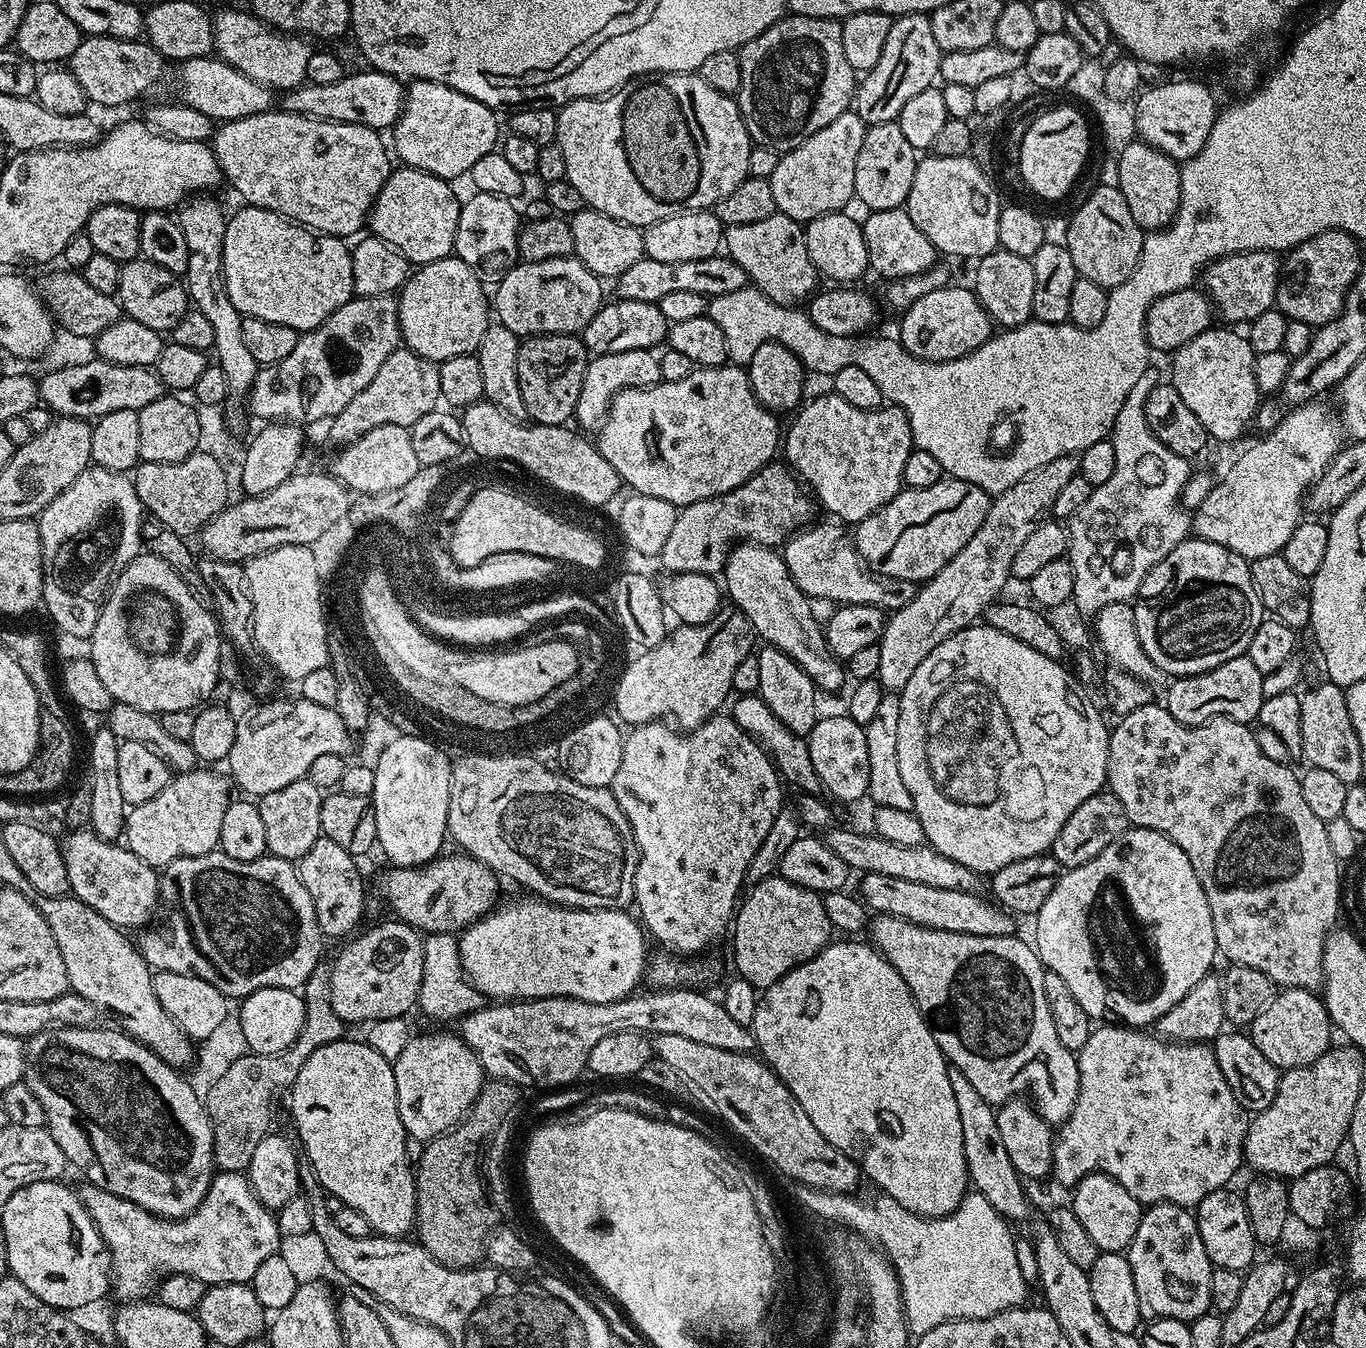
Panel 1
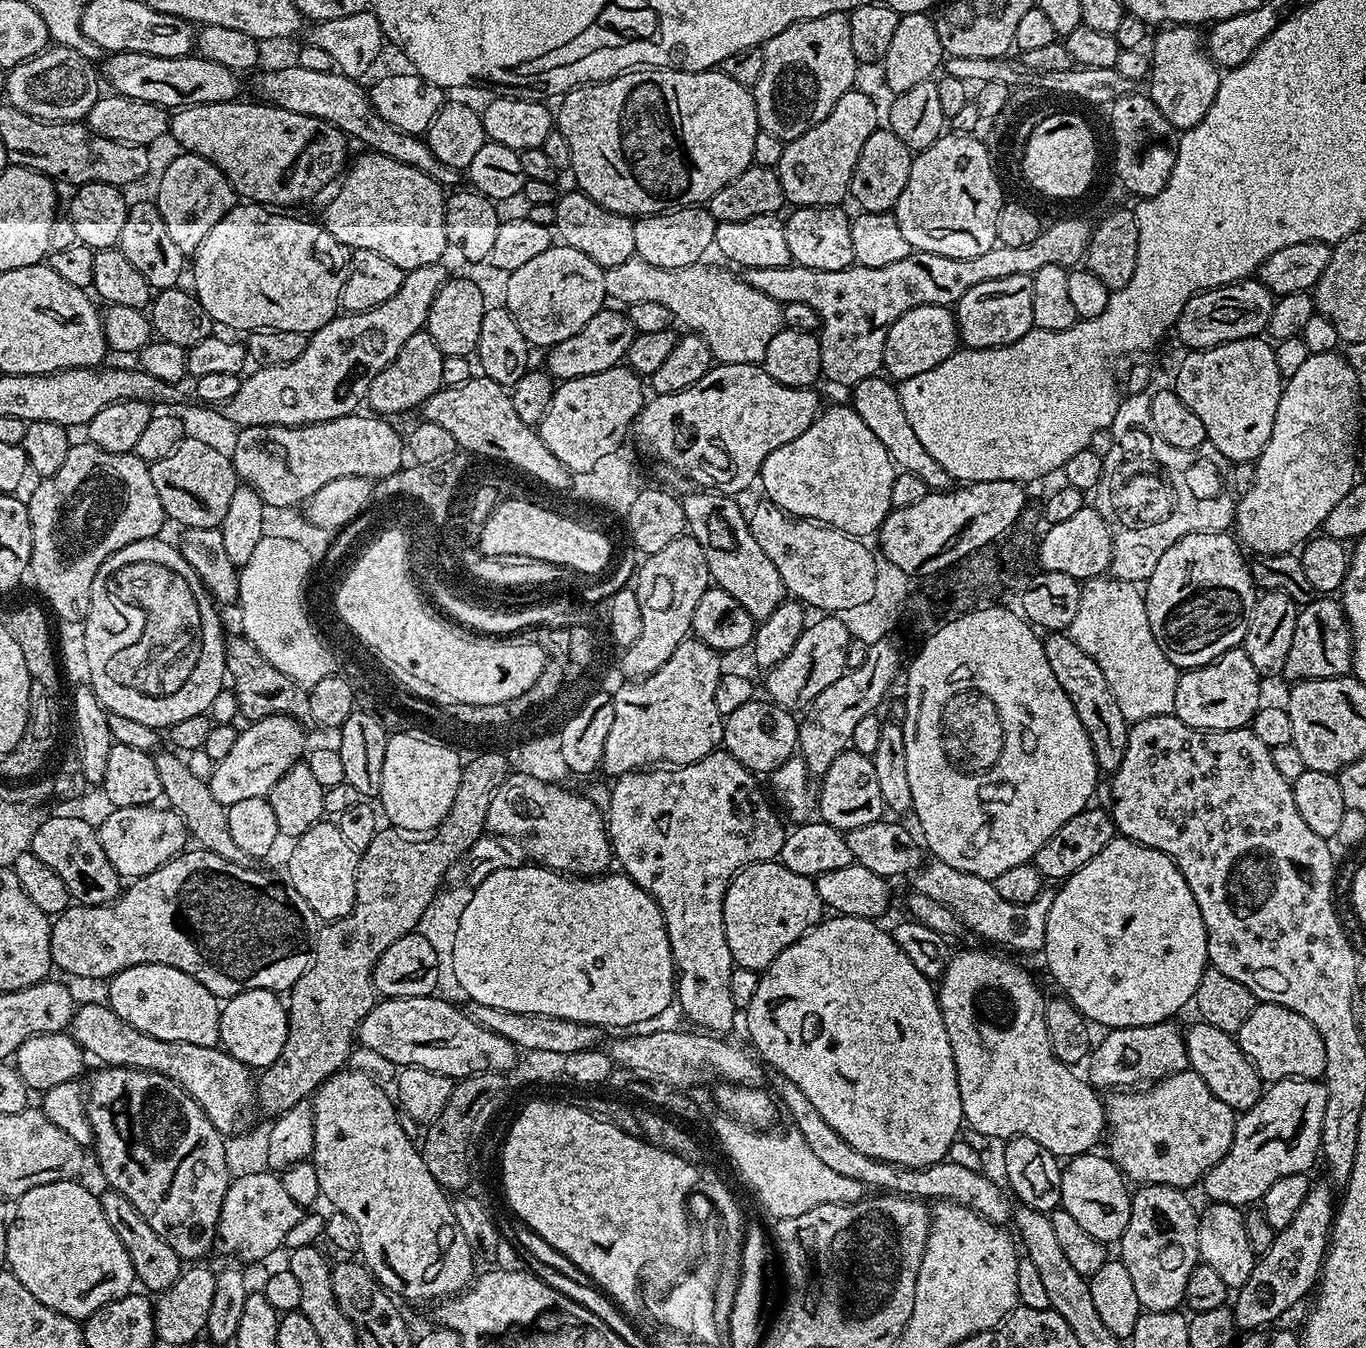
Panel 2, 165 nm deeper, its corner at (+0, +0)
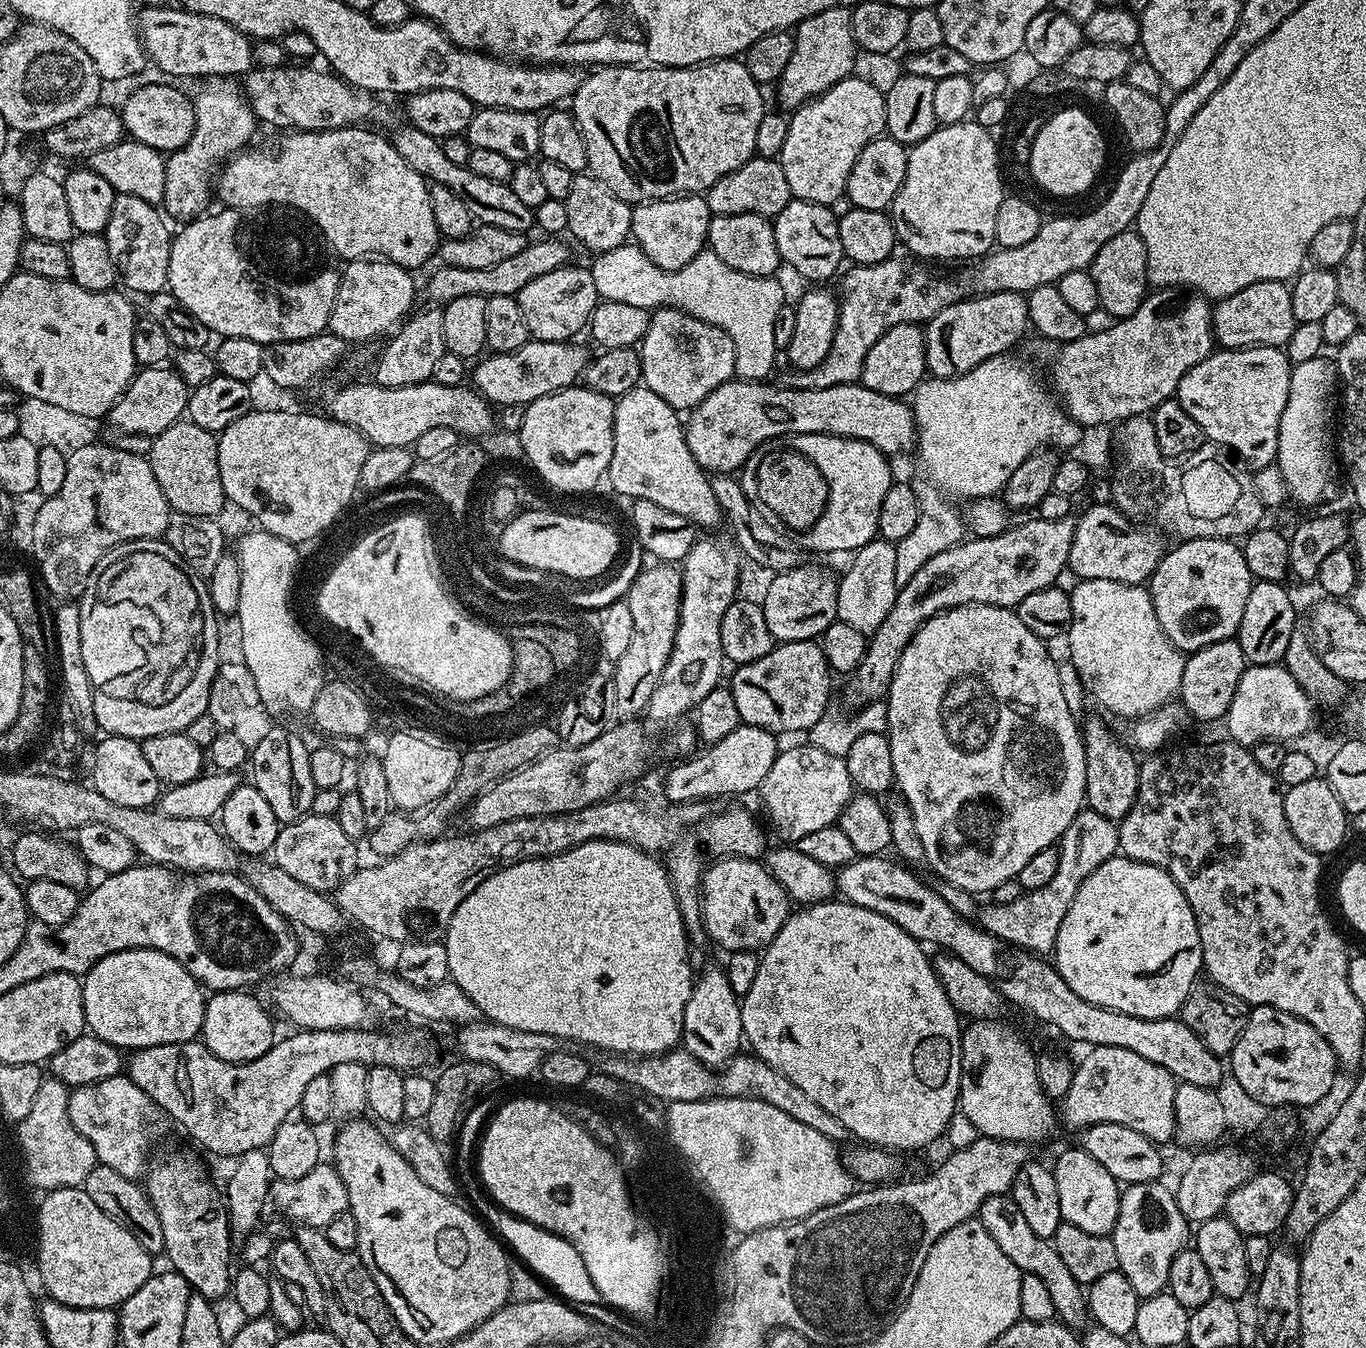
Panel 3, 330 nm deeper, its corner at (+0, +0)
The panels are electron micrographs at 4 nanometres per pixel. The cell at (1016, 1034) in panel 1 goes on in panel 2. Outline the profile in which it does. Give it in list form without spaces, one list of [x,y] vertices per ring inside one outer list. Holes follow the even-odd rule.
[[[968,948],[957,956],[955,953],[938,981],[942,1022],[946,1022],[946,1038],[950,1038],[954,1054],[964,1124],[978,1135],[993,1136],[999,1142],[1015,1136],[1034,1138],[1034,1142],[1046,1146],[1058,1158],[1093,1151],[1106,1132],[1101,1093],[1081,1073],[1079,1076],[1075,1067],[1063,1064],[1054,1054],[1046,1034],[1045,997],[1040,997],[1031,974],[1016,961],[1019,959],[984,948]]]

